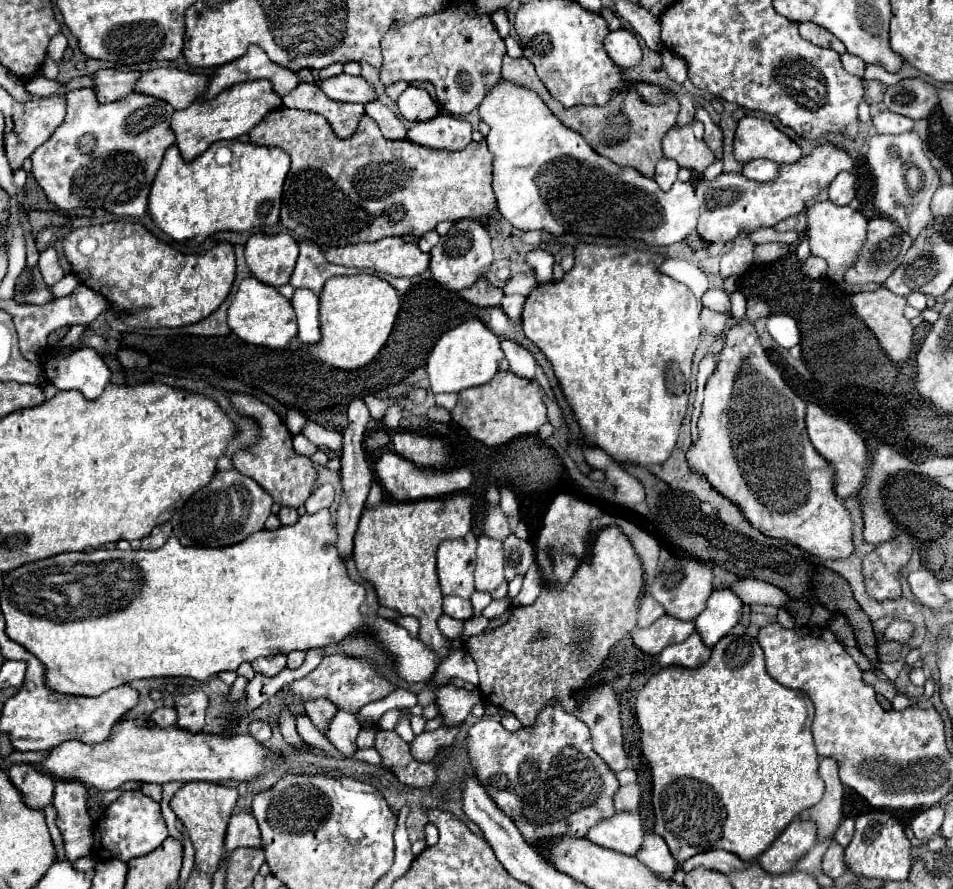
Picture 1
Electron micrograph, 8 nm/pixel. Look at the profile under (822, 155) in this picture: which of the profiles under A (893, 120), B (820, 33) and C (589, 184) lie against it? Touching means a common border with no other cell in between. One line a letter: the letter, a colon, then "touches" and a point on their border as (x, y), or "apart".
A: apart
B: apart
C: touches (698, 204)

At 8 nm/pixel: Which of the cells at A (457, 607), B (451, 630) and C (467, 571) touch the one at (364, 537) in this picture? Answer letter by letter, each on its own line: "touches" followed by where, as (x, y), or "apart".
A: touches (441, 605)
B: touches (439, 629)
C: touches (436, 559)

